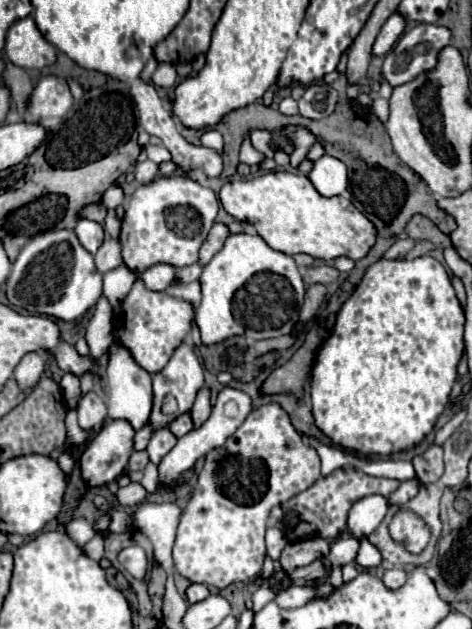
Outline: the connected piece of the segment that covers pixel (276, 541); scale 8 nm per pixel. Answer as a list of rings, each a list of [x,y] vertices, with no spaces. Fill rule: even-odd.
[[[268,527],[266,531],[266,549],[270,553],[272,559],[278,559],[280,557],[280,551],[286,547],[286,535],[284,531],[280,531],[278,527]]]

